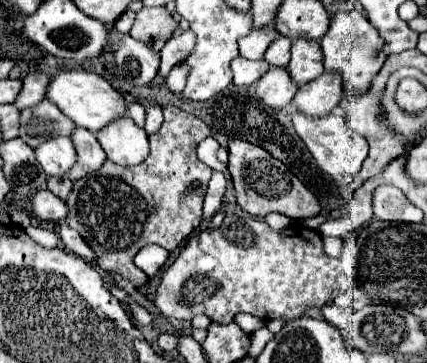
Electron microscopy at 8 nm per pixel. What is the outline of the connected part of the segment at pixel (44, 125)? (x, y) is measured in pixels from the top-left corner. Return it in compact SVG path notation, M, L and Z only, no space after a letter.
M43 99L39 105L21 111L19 137L33 149L41 145L47 137L53 137L53 135L69 137L73 129L75 129L75 123L67 115L61 117L59 107L51 101Z

